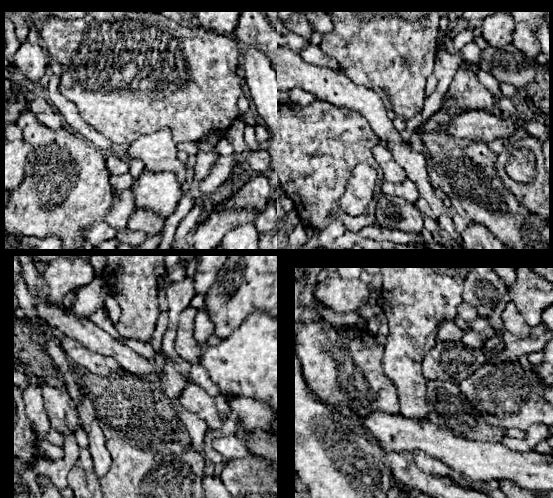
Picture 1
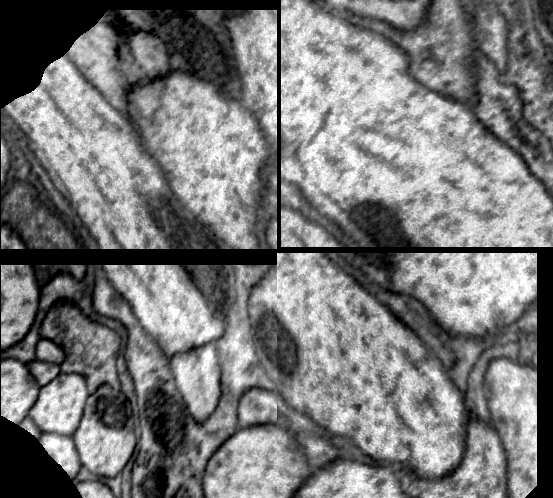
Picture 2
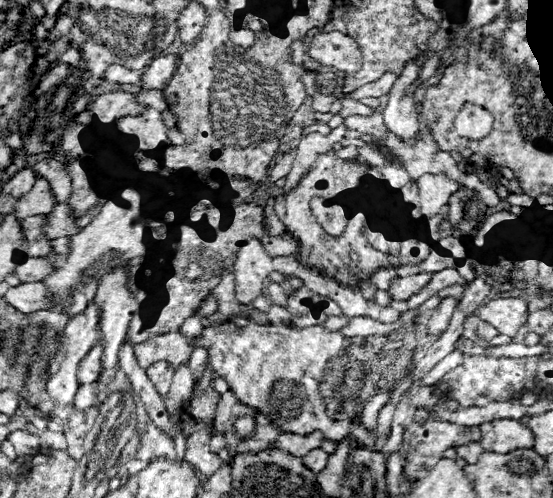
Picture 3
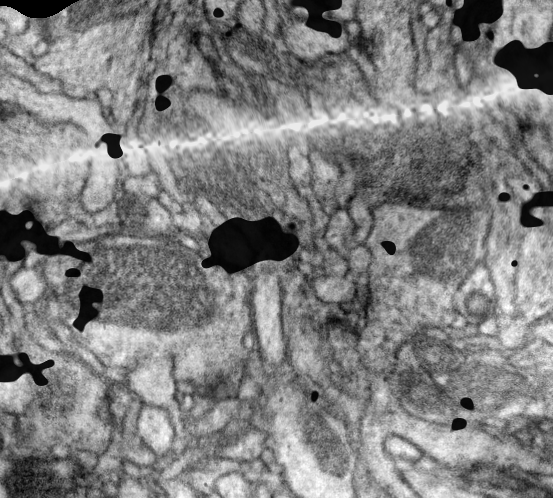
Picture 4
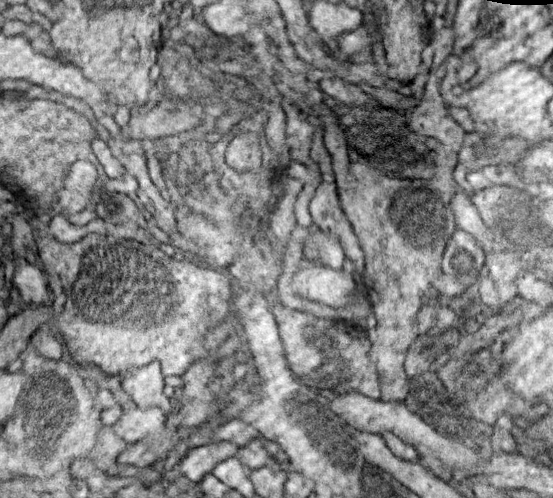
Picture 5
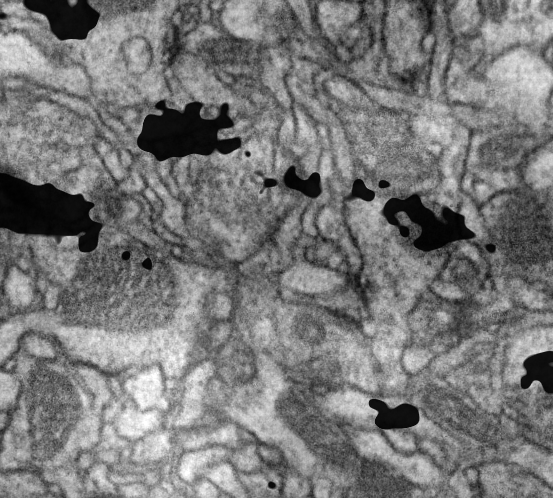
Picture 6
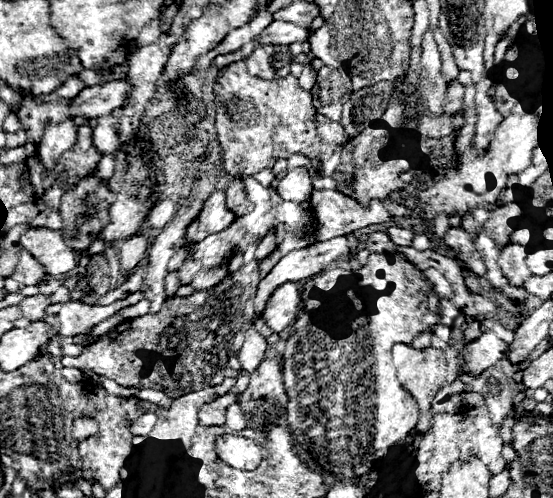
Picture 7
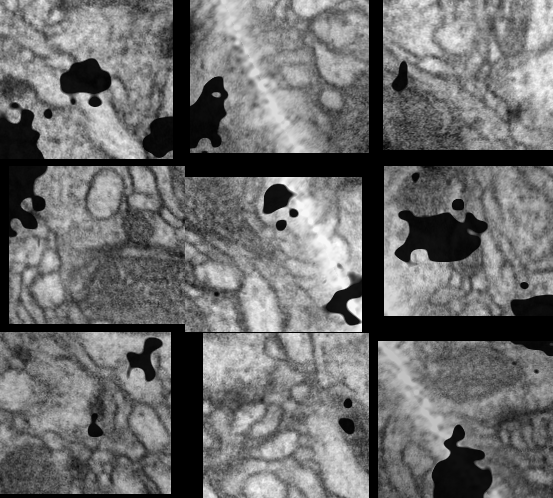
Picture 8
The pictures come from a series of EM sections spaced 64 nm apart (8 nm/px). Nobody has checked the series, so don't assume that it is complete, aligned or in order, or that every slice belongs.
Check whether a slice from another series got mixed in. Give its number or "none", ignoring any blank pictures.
2

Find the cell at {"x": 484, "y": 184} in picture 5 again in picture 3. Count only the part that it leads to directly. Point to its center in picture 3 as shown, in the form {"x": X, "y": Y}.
{"x": 315, "y": 461}

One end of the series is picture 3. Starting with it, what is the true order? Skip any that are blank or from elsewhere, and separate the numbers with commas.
3, 6, 5, 1, 4, 8, 7

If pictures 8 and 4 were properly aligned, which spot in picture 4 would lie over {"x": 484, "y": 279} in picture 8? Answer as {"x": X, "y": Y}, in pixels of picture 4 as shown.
{"x": 494, "y": 326}

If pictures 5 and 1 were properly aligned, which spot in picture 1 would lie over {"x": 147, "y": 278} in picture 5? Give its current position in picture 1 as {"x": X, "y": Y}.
{"x": 152, "y": 49}

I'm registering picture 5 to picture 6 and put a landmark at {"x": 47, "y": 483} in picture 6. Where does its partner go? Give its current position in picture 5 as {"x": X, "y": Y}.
{"x": 38, "y": 492}

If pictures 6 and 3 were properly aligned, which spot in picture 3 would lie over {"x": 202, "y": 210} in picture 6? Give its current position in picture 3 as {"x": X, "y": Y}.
{"x": 321, "y": 167}

